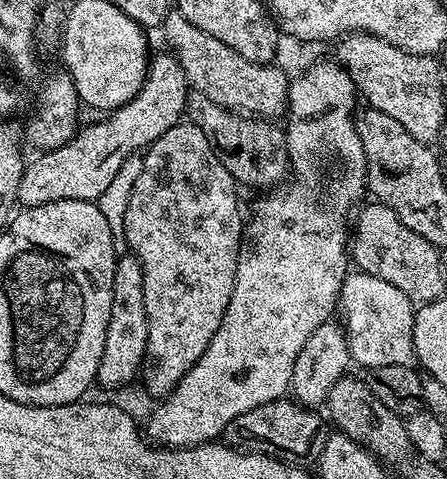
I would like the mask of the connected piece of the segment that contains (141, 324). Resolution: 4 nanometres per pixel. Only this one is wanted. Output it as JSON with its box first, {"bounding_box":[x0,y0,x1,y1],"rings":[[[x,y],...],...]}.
{"bounding_box":[97,253,148,390],"rings":[[[123,253],[114,263],[112,272],[112,312],[108,316],[108,332],[104,336],[104,352],[100,356],[97,385],[106,390],[118,390],[134,377],[139,377],[147,361],[148,312],[144,308],[144,276],[140,260]]]}

